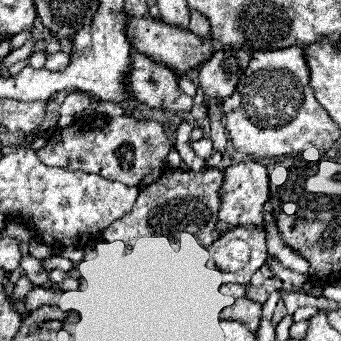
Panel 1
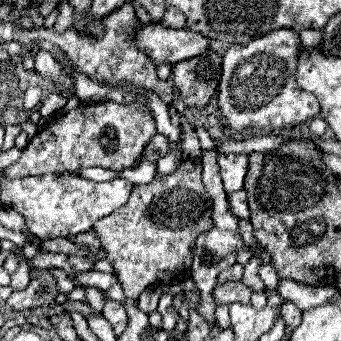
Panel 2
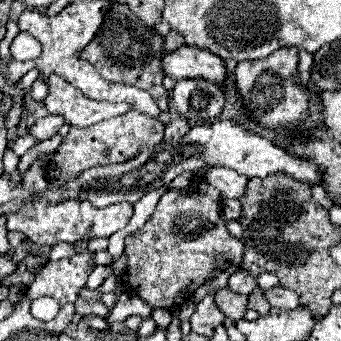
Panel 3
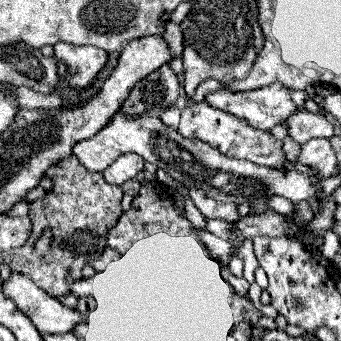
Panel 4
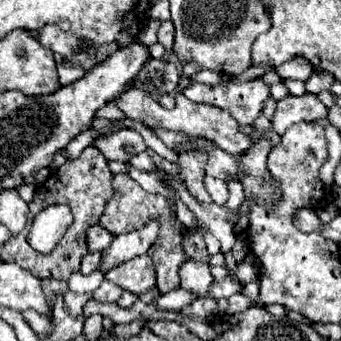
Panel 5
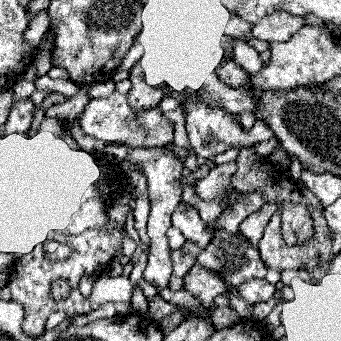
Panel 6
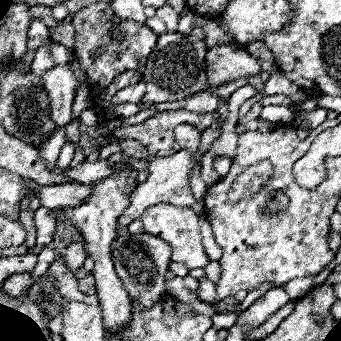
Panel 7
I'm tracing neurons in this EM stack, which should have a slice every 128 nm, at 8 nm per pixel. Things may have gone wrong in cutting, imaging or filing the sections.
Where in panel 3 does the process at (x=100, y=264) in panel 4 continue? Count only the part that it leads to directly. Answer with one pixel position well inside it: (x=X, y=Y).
(x=243, y=283)

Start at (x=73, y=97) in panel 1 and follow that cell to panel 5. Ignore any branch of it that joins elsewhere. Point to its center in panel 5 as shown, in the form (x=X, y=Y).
(x=290, y=110)

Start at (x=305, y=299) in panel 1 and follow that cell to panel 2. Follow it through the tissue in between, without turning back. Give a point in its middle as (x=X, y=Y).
(x=268, y=273)

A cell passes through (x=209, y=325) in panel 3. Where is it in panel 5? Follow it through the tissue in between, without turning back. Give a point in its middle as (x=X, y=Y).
(x=104, y=292)

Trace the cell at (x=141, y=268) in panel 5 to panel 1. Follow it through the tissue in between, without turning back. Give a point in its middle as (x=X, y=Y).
(x=246, y=310)

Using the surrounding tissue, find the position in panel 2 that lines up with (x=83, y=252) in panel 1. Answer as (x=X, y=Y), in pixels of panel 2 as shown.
(x=72, y=246)

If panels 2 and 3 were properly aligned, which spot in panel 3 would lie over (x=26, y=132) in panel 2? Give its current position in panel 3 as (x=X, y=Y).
(x=28, y=150)

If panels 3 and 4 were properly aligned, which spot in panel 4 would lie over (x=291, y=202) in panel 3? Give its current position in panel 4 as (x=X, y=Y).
(x=59, y=192)

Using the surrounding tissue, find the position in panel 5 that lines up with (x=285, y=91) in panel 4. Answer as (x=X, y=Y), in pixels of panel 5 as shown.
(x=278, y=75)

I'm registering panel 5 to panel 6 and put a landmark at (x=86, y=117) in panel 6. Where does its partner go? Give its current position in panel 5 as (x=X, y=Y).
(x=247, y=110)

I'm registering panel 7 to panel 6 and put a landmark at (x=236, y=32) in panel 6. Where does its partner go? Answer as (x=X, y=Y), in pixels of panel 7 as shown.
(x=36, y=244)

